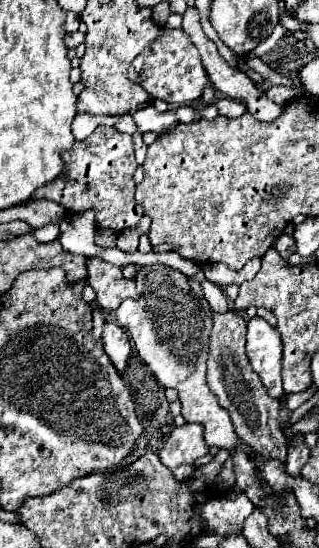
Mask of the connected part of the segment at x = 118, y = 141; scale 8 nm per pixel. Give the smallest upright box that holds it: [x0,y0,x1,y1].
[31,126,143,232]

